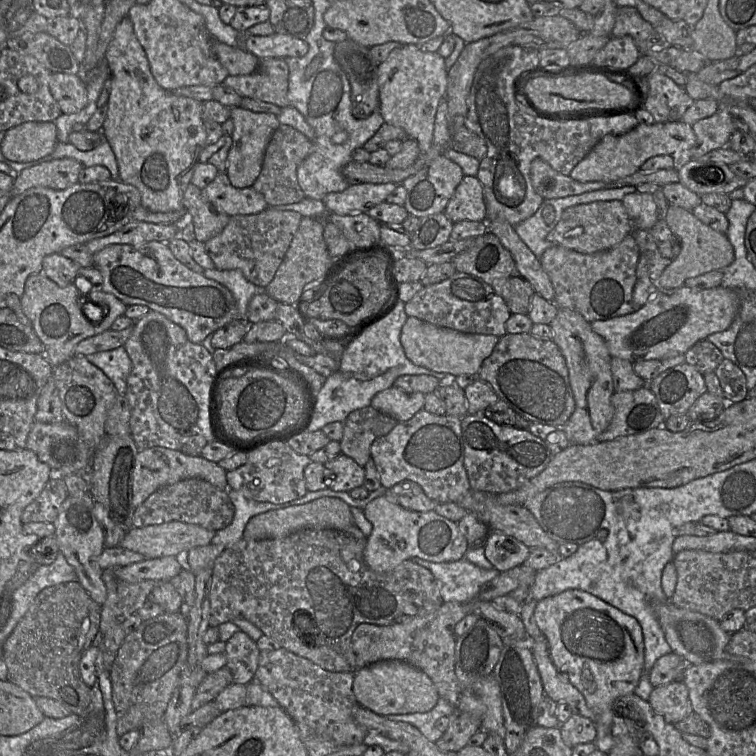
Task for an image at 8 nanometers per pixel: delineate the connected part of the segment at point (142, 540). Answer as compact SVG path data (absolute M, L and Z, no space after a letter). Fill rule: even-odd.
M171 521L128 530L119 547L142 554L146 559L184 555L195 547L211 544L216 531L196 524Z

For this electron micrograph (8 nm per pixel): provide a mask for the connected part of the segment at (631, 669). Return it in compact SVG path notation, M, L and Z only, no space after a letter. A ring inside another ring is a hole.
M568 589L537 602L534 610L537 626L548 644L548 652L557 670L566 675L571 684L584 696L594 713L596 748L609 753L618 737L637 733L638 728L628 727L614 710L614 703L622 696L634 693L644 669L644 637L639 622L598 597L579 590Z

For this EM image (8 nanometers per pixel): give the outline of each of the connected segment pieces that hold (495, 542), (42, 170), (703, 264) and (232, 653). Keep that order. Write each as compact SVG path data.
M492 532L484 545L486 558L500 572L521 566L530 549L512 536Z
M73 158L43 162L17 173L10 193L15 197L35 187L64 190L79 183L83 168L83 164Z
M669 205L664 219L671 232L678 237L680 243L679 254L662 272L655 282L658 290L673 290L684 286L688 278L693 278L711 271L722 271L734 261L734 249L725 234L713 230L701 222L691 211Z
M239 630L225 642L224 654L233 682L247 685L252 682L258 667L260 649L256 641Z

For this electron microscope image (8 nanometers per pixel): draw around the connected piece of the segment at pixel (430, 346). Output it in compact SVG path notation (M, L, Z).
M408 316L400 335L405 355L411 362L452 376L478 374L483 361L491 355L499 339L496 335L462 333L439 327L413 316Z

